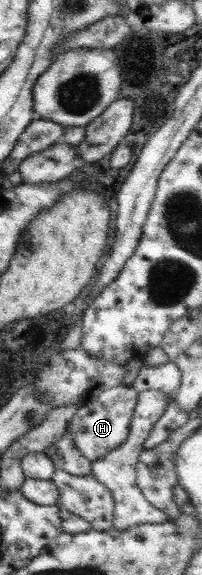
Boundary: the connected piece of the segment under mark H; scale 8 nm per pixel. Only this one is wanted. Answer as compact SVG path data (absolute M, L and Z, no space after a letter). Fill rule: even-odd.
M123 384L96 391L90 396L82 407L77 408L76 414L67 427L67 430L72 433L70 437L74 439L78 452L94 461L106 456L108 452L112 452L112 449L116 450L130 434L130 420L138 398L139 393L132 386Z

